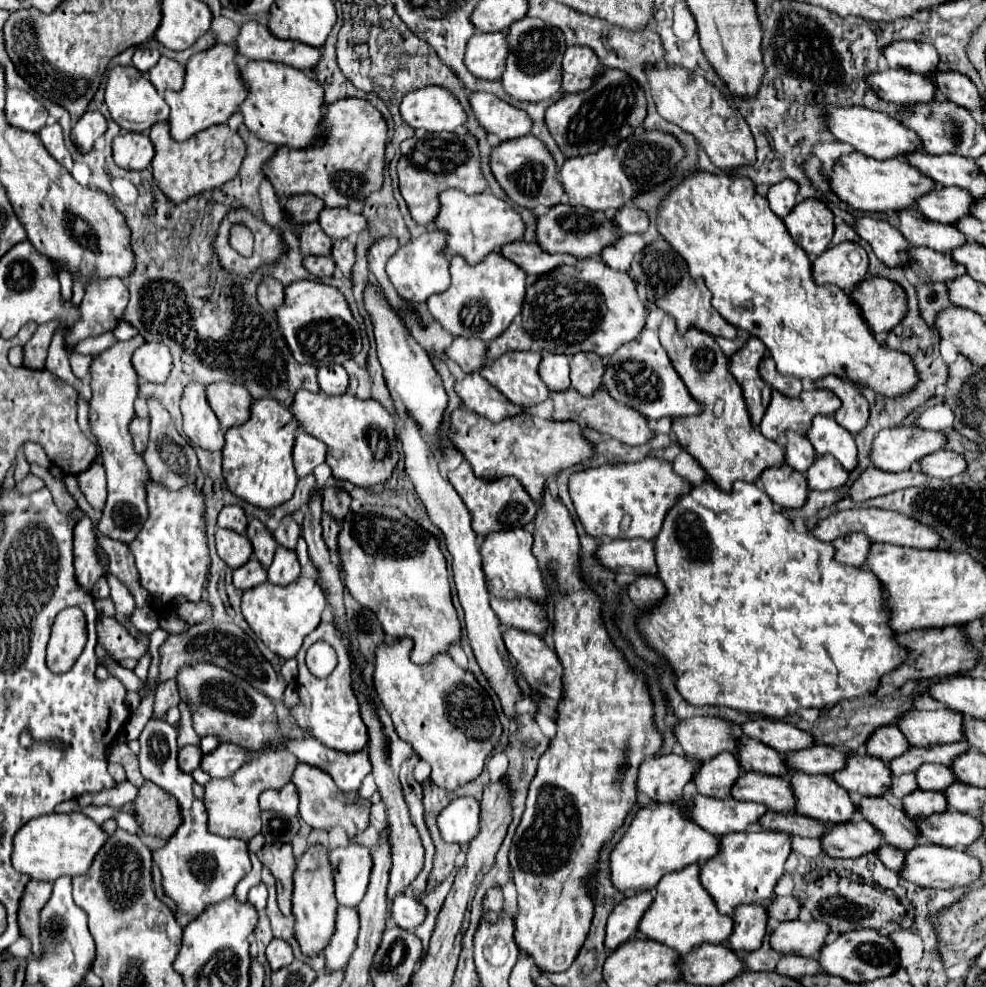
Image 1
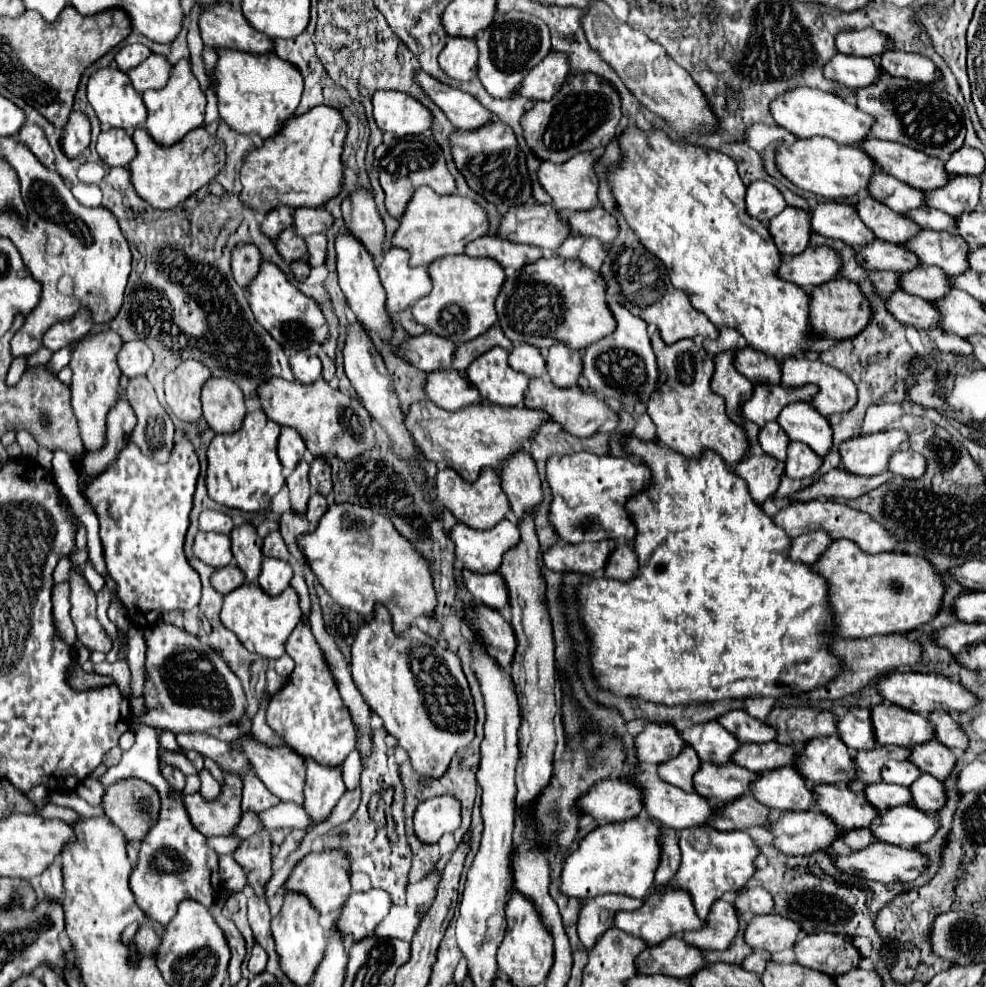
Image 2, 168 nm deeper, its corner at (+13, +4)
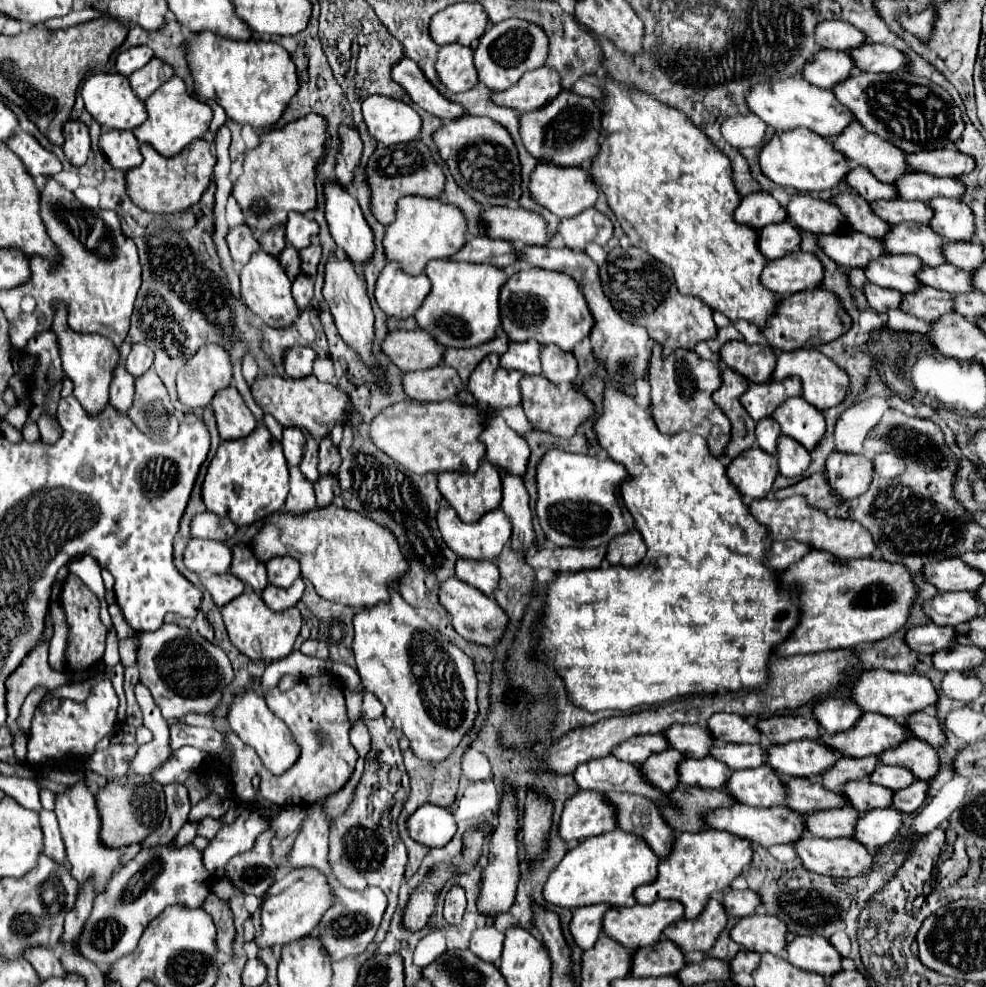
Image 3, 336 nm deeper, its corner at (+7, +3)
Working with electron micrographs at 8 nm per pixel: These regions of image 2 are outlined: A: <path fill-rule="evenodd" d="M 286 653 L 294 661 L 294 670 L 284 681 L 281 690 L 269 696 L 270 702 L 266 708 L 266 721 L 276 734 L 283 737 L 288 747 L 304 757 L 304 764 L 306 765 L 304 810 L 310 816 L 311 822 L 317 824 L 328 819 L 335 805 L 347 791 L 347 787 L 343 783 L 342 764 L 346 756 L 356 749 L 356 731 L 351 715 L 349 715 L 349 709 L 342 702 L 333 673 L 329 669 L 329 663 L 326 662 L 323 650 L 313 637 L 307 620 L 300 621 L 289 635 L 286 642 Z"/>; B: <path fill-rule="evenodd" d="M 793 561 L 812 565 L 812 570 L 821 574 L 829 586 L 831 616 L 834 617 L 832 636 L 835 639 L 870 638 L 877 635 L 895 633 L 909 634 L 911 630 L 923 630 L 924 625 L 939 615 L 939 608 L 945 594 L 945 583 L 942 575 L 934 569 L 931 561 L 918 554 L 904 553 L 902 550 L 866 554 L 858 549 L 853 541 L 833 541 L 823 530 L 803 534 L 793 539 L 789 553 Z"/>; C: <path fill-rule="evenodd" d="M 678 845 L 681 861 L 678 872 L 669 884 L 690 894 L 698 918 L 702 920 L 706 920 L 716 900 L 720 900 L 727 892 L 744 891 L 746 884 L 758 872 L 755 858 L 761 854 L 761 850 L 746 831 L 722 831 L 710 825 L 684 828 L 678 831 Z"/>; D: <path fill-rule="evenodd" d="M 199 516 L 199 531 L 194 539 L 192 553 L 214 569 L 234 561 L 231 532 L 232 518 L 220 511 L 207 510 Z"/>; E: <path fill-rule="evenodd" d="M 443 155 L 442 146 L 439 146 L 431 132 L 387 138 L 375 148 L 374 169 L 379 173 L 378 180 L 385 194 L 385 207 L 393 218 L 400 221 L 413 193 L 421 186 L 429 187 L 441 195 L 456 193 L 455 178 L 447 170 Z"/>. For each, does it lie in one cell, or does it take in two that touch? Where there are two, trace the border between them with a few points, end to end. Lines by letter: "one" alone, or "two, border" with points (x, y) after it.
A: two, border (304, 757), (312, 757), (324, 765), (341, 765)
B: two, border (833, 541), (823, 553), (812, 565)
C: one
D: two, border (200, 531), (212, 531), (229, 535)
E: one

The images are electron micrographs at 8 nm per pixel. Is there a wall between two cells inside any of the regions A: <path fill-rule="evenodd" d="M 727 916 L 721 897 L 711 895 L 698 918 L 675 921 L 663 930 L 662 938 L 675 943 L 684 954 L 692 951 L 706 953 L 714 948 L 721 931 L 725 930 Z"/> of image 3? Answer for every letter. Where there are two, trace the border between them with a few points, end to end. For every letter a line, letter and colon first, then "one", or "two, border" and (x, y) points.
A: one

